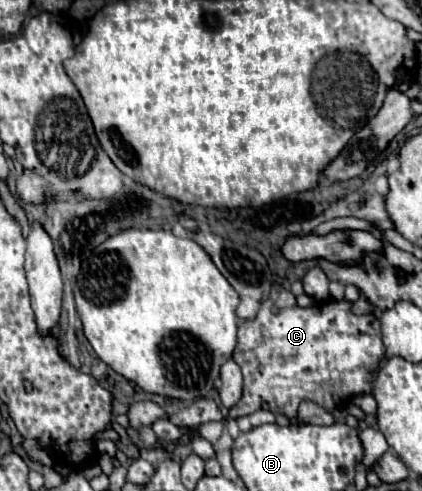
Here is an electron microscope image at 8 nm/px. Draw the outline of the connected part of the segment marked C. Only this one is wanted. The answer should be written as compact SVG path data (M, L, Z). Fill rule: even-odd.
M275 284L269 298L261 304L257 318L243 322L239 328L233 360L243 370L243 398L229 410L229 418L247 416L263 404L267 404L273 414L295 418L301 400L313 400L325 410L333 410L355 394L369 394L373 388L373 370L385 358L385 346L381 340L379 320L371 312L355 316L351 308L353 304L347 300L331 300L309 308L299 308L295 296L281 284ZM273 304L279 306L279 314L271 312Z

